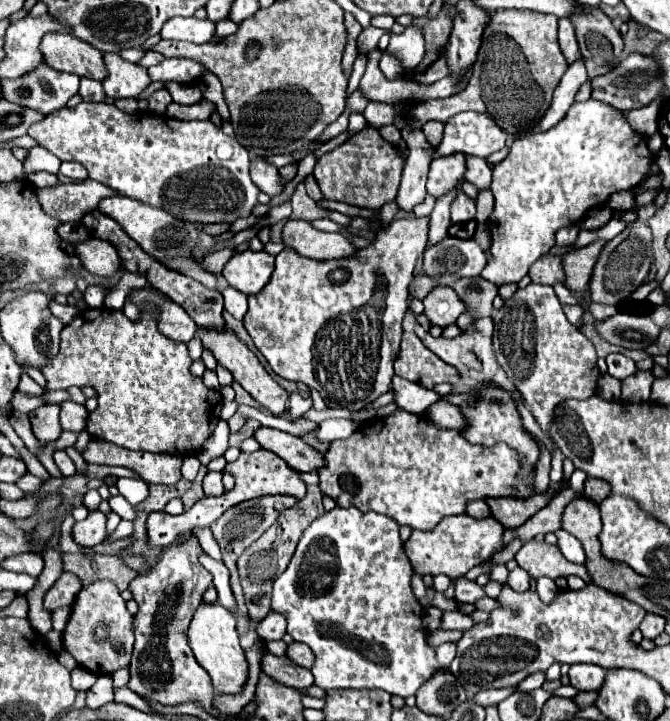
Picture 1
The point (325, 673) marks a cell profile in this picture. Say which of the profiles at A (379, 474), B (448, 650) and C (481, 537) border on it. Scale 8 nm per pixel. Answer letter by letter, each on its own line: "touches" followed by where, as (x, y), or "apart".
A: touches (373, 511)
B: touches (436, 659)
C: touches (407, 558)

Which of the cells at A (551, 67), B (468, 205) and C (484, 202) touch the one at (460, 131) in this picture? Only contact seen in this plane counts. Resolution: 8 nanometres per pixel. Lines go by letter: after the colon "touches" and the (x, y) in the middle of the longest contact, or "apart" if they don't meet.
A: touches (483, 114)
B: apart
C: apart

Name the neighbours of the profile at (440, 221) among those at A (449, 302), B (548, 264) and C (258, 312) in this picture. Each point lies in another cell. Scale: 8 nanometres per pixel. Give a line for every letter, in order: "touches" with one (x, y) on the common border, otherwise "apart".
A: apart
B: apart
C: touches (429, 229)

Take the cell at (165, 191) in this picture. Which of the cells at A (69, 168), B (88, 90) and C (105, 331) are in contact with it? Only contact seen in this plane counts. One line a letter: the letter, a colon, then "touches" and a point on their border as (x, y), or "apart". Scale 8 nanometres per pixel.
A: touches (79, 163)
B: touches (94, 101)
C: apart

